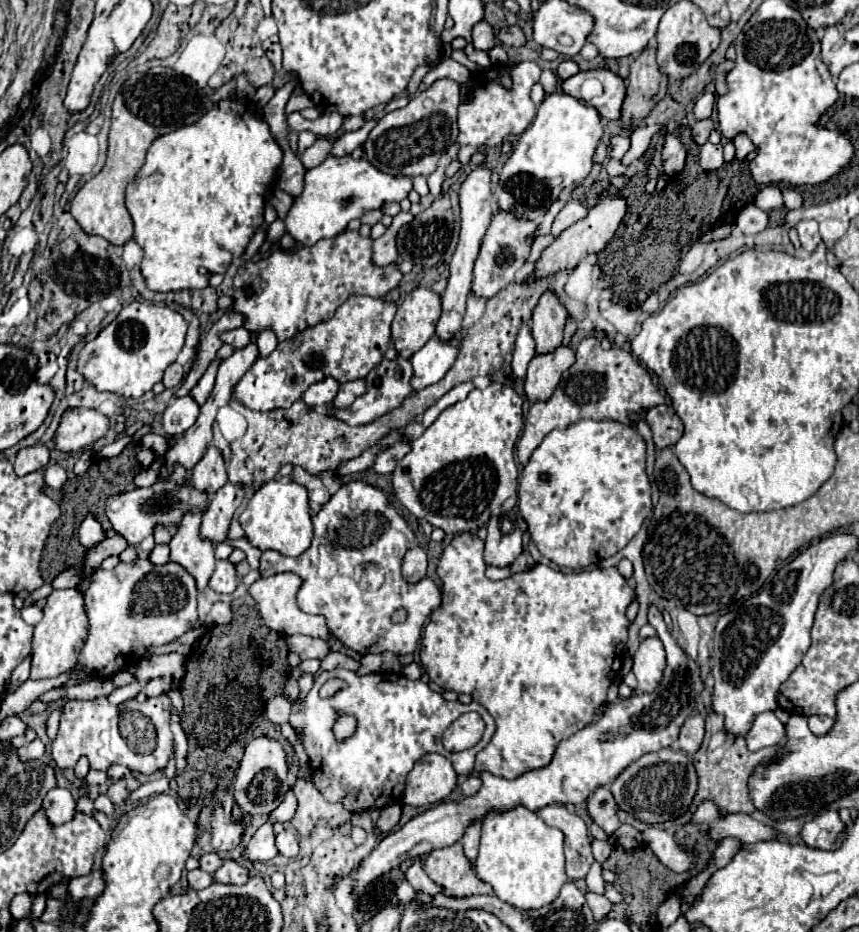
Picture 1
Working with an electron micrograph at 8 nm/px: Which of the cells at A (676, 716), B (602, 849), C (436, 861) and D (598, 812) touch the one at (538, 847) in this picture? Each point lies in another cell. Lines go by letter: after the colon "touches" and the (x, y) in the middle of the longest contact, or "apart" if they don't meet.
A: touches (510, 810)
B: apart
C: touches (482, 880)
D: apart

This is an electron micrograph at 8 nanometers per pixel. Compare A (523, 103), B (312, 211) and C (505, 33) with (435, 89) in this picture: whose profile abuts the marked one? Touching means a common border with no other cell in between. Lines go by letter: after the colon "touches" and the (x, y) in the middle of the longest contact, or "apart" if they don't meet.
A: touches (457, 123)
B: touches (383, 170)
C: apart

